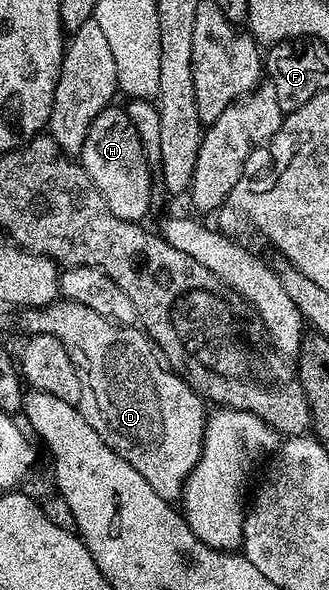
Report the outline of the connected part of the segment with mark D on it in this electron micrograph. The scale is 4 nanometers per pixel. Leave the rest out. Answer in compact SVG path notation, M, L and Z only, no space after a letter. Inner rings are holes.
M56 299L50 305L27 307L22 313L19 325L24 329L24 334L53 335L61 339L65 351L69 351L69 359L73 359L73 367L81 379L81 399L77 408L89 427L93 427L93 431L97 431L105 444L121 455L121 459L125 459L133 471L141 471L145 483L149 483L149 487L153 487L161 499L174 502L182 494L183 484L187 482L203 450L204 400L182 377L165 367L154 341L142 328L116 325L89 307L66 299Z

